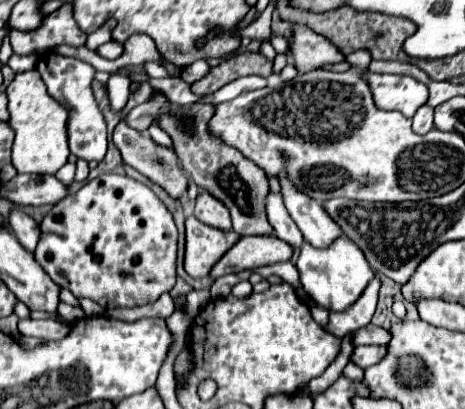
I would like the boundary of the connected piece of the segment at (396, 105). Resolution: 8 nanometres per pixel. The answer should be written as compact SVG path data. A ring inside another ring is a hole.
M368 71L366 79L378 109L400 111L404 117L412 117L428 101L428 87L414 77L378 75Z

